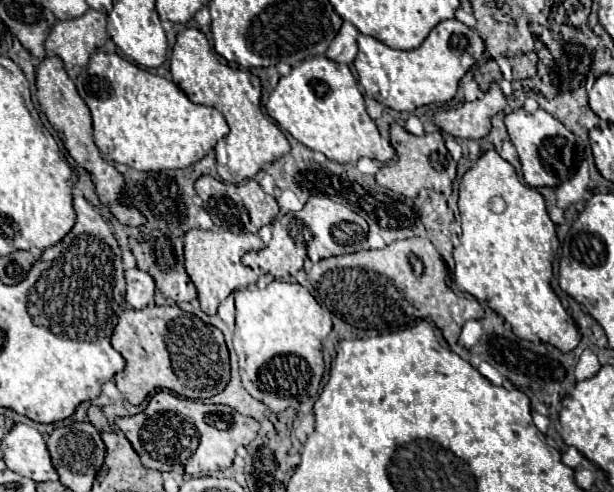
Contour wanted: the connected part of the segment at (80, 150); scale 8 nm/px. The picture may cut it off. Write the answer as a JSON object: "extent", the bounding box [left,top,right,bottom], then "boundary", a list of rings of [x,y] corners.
{"extent":[36,55,146,227],"boundary":[[[50,55],[38,63],[38,67],[36,67],[36,97],[38,97],[40,109],[48,117],[50,125],[56,129],[56,133],[62,139],[64,147],[68,149],[70,157],[76,159],[76,163],[82,165],[92,175],[92,181],[98,189],[98,195],[102,197],[102,201],[106,201],[106,205],[110,205],[110,209],[114,209],[114,215],[118,217],[118,221],[122,221],[124,225],[134,225],[134,227],[142,225],[146,219],[136,209],[130,209],[126,205],[126,201],[120,199],[122,175],[116,171],[113,164],[102,159],[96,143],[92,139],[92,117],[88,111],[88,105],[78,95],[76,85],[68,77],[68,73],[64,71],[64,63],[60,57]]]}

